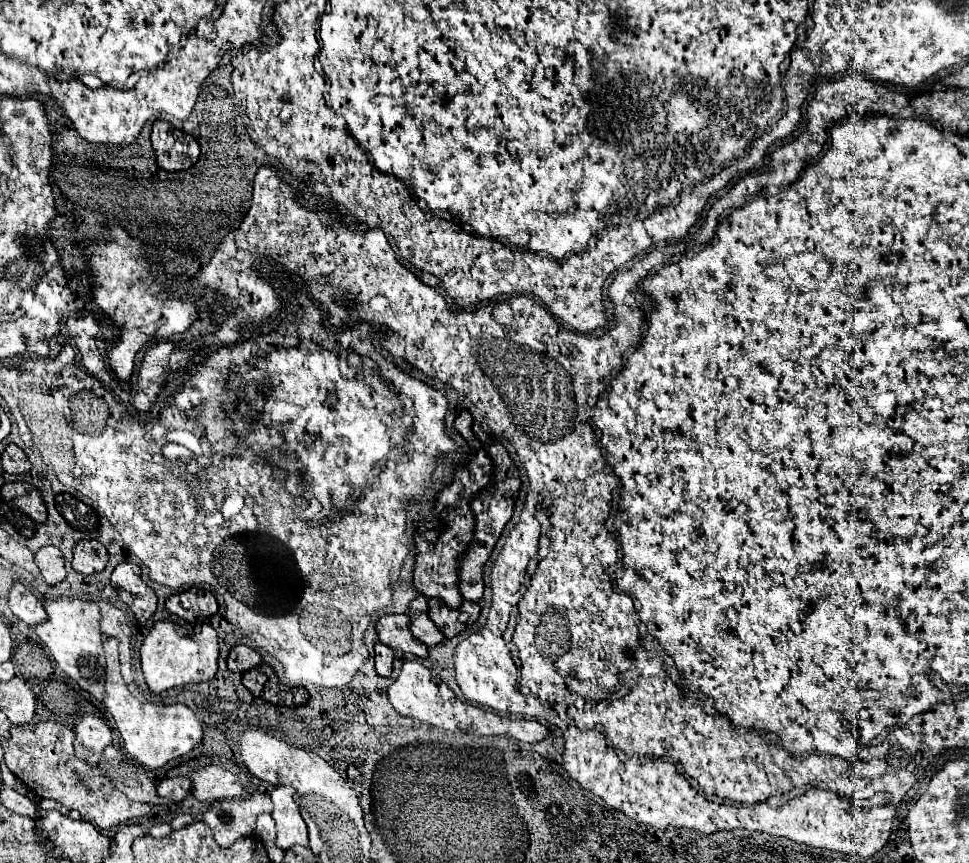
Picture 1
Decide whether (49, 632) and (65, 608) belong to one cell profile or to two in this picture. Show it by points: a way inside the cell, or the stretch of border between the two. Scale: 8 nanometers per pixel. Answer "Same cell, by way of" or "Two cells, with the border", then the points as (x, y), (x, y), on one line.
Same cell, by way of (60, 624)

